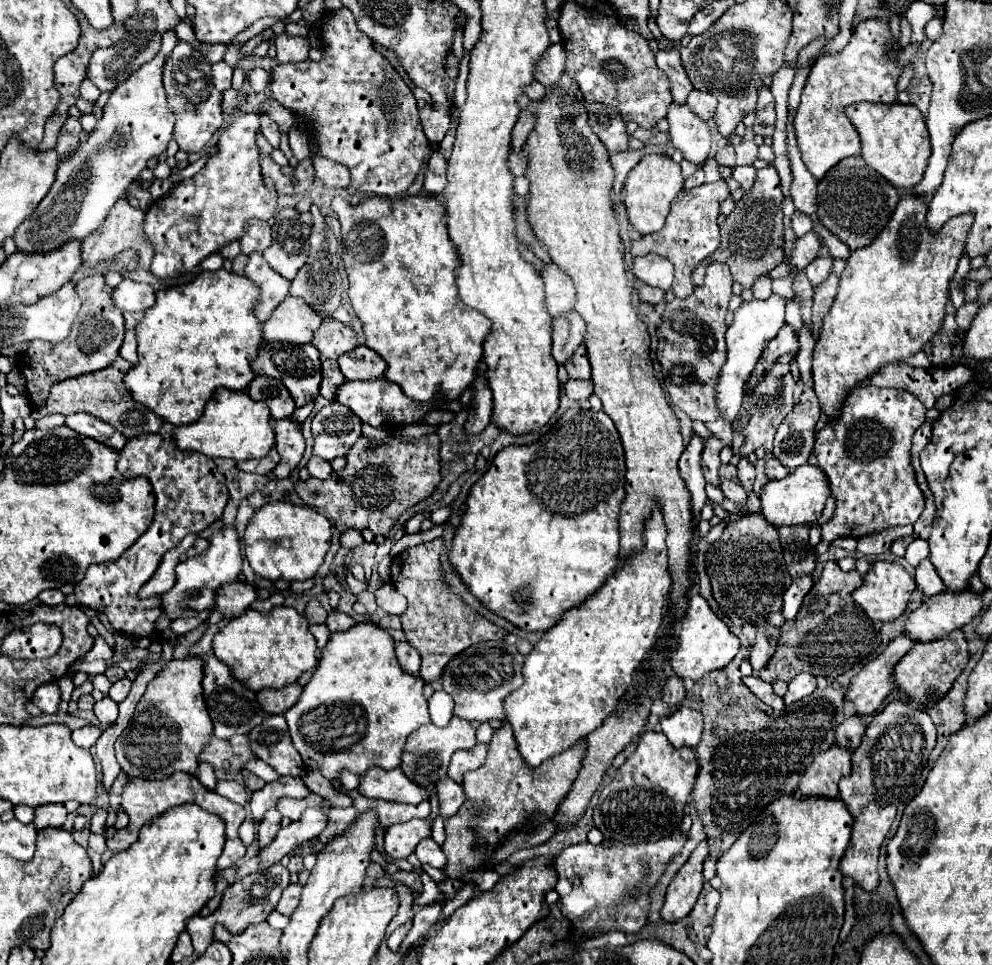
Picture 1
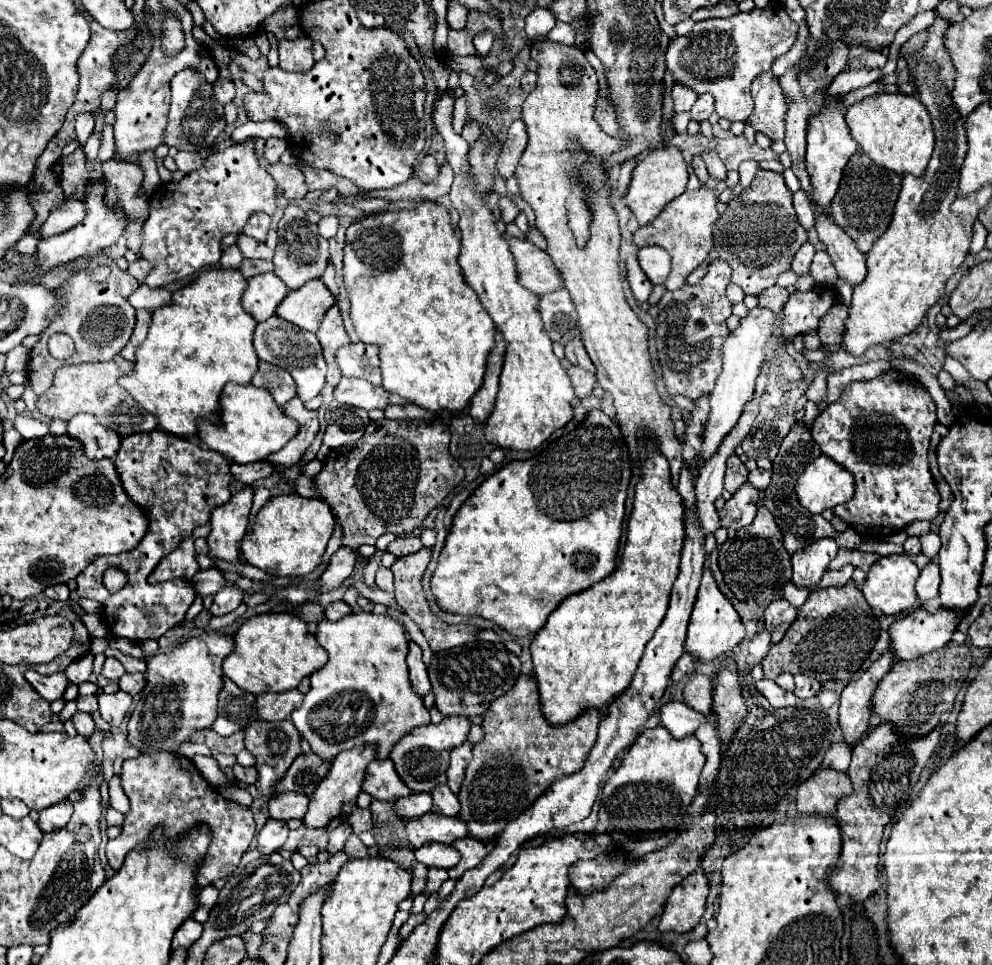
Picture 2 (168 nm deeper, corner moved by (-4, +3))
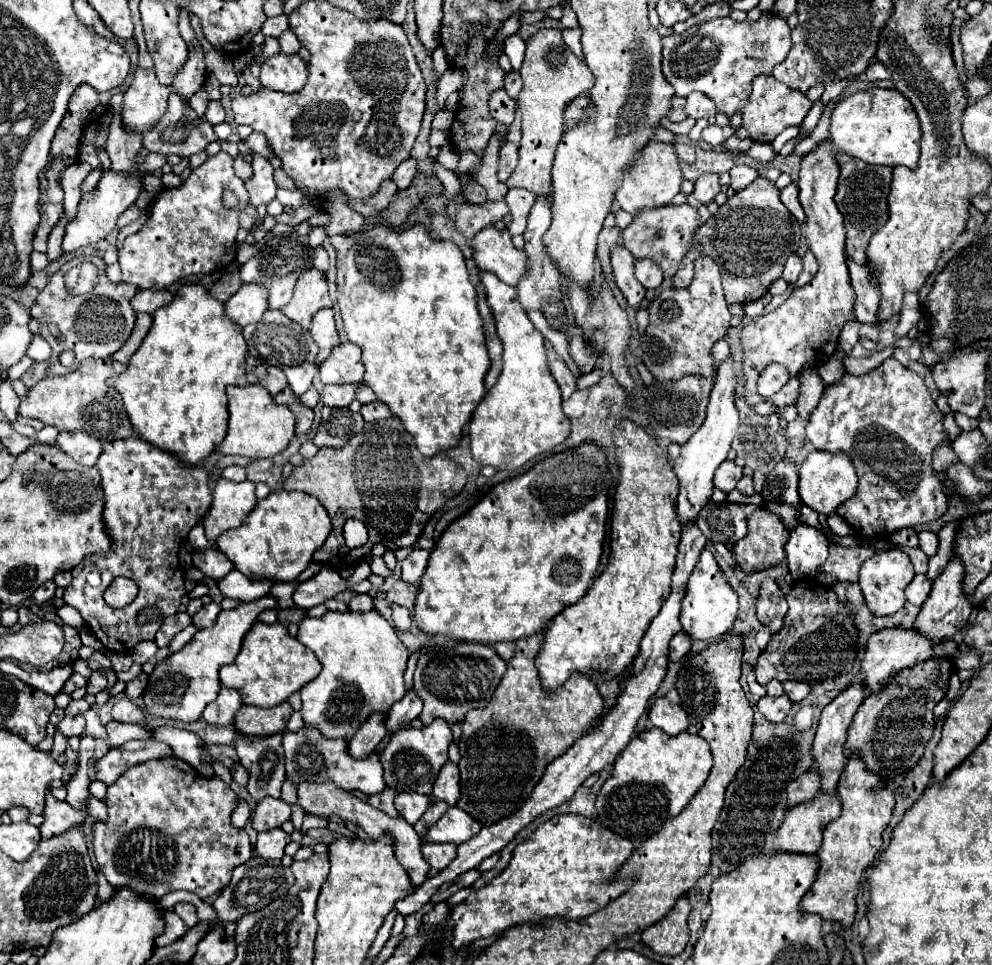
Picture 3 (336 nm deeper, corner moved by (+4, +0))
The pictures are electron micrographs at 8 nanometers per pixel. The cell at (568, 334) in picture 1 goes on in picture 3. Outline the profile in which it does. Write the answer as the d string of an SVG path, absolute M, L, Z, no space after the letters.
M538 196L536 198L536 204L532 206L530 210L530 216L528 216L528 226L526 226L526 232L524 232L524 240L526 240L526 246L524 246L524 252L528 256L528 270L526 274L520 278L516 290L518 290L518 298L520 298L520 304L524 308L532 308L532 310L540 310L544 302L554 302L560 298L560 272L558 268L552 264L552 260L548 260L548 254L544 252L544 244L542 244L542 236L548 228L552 220L552 214L550 214L550 198L548 196Z

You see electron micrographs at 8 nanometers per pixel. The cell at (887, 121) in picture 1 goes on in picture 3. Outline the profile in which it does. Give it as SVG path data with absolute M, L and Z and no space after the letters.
M870 88L838 102L830 116L830 142L868 164L916 168L920 156L920 122L912 104L894 88Z

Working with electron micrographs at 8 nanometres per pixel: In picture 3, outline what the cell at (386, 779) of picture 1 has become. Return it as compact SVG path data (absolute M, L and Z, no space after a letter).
M304 726L298 732L282 732L282 746L286 754L286 776L294 782L300 784L300 780L310 778L310 768L312 768L312 778L314 780L328 780L336 782L344 790L362 790L366 796L378 794L384 790L384 778L382 778L382 764L376 754L370 754L364 760L356 760L348 754L348 742L342 744L342 738L326 738L320 734L318 728Z

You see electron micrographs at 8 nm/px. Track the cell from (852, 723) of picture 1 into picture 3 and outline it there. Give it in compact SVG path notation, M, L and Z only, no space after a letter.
M806 772L788 784L788 806L798 806L812 800L820 790L820 776L816 772Z

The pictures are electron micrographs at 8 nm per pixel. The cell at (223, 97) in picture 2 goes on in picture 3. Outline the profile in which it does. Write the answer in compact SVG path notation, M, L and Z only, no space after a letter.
M210 102L204 118L206 118L206 122L208 122L208 124L212 124L212 126L222 124L222 122L224 122L224 118L226 118L222 104L220 104L220 102Z

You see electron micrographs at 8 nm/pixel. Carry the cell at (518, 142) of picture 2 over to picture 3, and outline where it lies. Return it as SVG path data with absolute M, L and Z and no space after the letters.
M506 142L500 148L500 162L498 162L498 180L506 182L508 176L518 166L518 148L512 142Z

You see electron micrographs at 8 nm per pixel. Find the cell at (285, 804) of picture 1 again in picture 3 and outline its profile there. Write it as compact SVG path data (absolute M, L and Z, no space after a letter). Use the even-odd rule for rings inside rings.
M264 798L258 802L250 822L256 832L262 832L266 828L280 828L286 820L290 820L290 806L280 798ZM266 824L276 824L276 826L266 826Z

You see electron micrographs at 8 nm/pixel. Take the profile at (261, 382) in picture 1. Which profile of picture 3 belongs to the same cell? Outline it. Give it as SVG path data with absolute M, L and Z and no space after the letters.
M254 356L246 358L246 378L250 384L262 384L272 396L276 396L280 390L284 390L288 386L286 376L280 368L258 360Z

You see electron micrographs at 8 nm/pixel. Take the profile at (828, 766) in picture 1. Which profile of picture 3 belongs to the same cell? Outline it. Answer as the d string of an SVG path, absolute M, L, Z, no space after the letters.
M818 794L812 802L788 808L782 826L776 832L772 852L816 854L822 844L822 830L840 816L836 794Z

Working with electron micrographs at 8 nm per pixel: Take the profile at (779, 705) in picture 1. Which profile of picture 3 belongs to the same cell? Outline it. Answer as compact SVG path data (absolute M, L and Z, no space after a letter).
M764 696L760 702L758 702L758 710L770 720L770 722L784 722L788 712L790 712L790 706L792 702L788 700L788 696L778 696L778 698L770 698L770 696Z

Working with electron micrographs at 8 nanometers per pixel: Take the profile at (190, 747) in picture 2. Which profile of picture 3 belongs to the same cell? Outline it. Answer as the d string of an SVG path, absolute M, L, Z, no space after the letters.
M110 722L108 726L108 738L112 746L120 746L128 740L150 740L153 735L136 724L122 724L122 722Z

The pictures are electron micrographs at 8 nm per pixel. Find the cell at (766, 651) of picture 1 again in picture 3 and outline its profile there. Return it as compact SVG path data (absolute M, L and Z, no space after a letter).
M764 578L760 584L760 594L756 598L756 612L758 620L770 626L772 634L782 628L786 616L786 598L780 592L774 578Z

